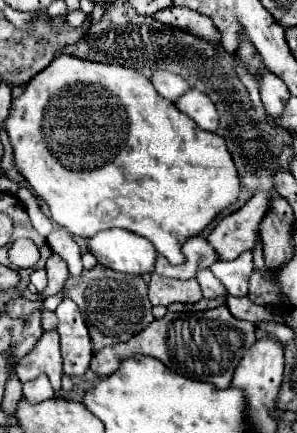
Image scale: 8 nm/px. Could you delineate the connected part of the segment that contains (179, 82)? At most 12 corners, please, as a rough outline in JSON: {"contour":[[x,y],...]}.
{"contour":[[156,70],[156,92],[174,102],[188,90],[186,80],[172,72]]}

